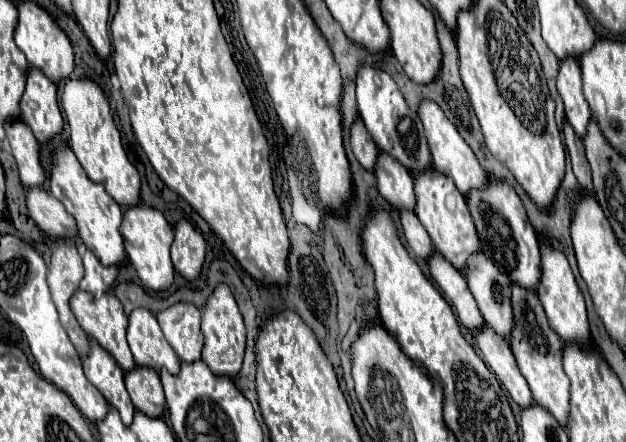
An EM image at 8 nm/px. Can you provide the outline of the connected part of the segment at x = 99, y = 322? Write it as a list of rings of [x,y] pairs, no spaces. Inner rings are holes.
[[[78,289],[72,299],[70,299],[70,309],[72,313],[76,315],[80,327],[90,335],[94,337],[108,353],[112,353],[112,357],[118,361],[118,365],[124,369],[124,371],[130,371],[136,367],[134,363],[134,357],[128,349],[128,341],[126,341],[126,315],[122,311],[122,303],[118,299],[114,299],[112,293],[104,293],[100,299],[92,297],[90,293],[84,293],[82,289]]]

